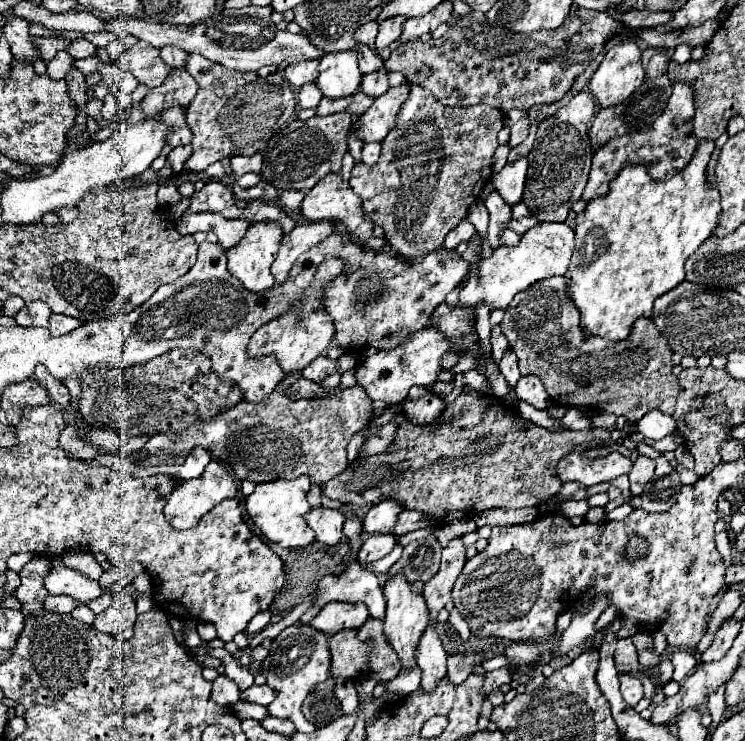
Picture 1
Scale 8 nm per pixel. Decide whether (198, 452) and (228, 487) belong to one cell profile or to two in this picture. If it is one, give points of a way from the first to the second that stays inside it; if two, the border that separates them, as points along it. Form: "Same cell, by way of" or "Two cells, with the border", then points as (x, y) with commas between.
Two cells, with the border (180, 481), (198, 478), (198, 476), (201, 476), (203, 474), (205, 467), (212, 460)

